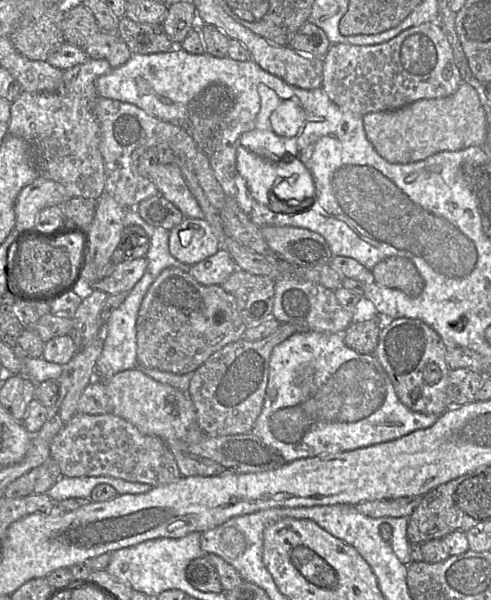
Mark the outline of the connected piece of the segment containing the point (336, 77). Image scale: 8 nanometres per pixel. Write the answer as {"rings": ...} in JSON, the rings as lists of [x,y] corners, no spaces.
{"rings":[[[423,23],[403,30],[387,42],[376,45],[331,44],[323,59],[322,88],[343,111],[359,115],[402,108],[422,99],[453,94],[462,78],[449,40],[438,23]]]}

